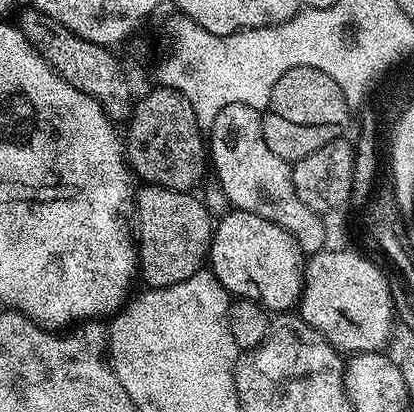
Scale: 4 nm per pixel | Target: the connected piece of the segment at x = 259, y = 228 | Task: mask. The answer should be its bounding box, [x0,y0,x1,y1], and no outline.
[210,210,305,313]

